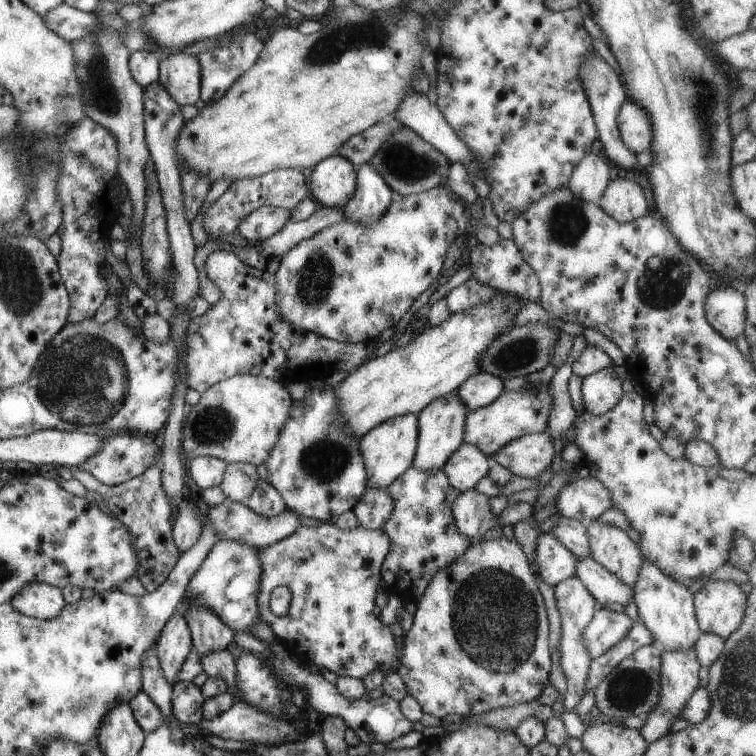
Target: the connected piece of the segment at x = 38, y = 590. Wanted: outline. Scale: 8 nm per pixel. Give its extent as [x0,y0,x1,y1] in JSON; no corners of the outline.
[8,582,66,620]

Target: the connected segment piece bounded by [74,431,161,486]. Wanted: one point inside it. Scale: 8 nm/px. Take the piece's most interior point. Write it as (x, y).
(122, 456)

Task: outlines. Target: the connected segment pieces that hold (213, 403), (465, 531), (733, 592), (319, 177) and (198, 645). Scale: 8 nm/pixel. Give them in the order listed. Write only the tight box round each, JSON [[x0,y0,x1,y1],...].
[[180,375,291,467],[451,489,497,538],[692,579,746,641],[306,155,356,208],[182,602,233,656]]

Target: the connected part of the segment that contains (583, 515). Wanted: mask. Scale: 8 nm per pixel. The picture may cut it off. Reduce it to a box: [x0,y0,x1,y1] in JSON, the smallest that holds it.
[557,472,610,527]

